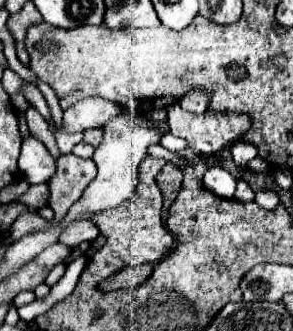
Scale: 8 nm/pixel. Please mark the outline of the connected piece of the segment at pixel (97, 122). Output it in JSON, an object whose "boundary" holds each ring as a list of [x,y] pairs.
{"boundary":[[[86,98],[64,112],[62,130],[68,134],[74,134],[74,132],[82,132],[86,128],[100,128],[110,118],[114,118],[114,114],[118,114],[118,112],[120,112],[118,106],[108,100]]]}

